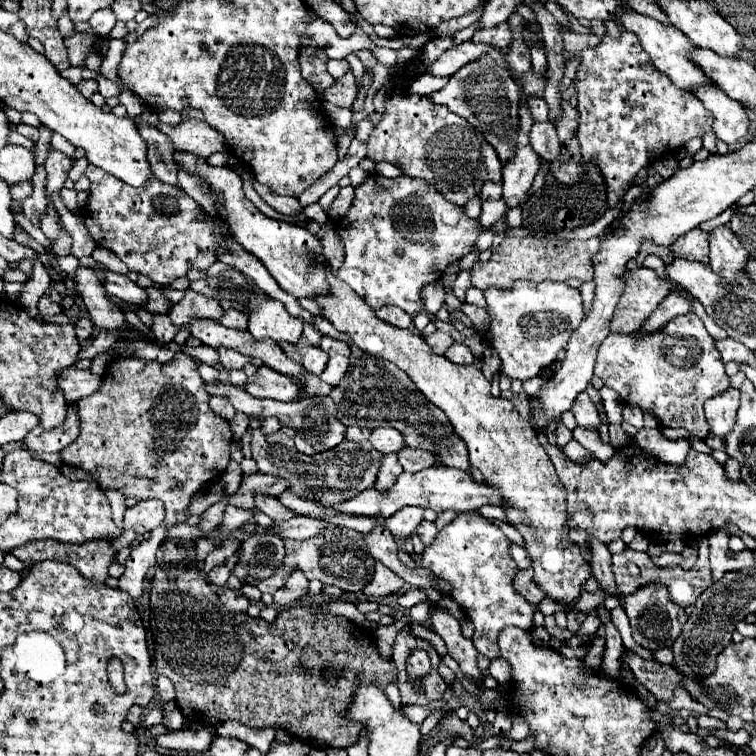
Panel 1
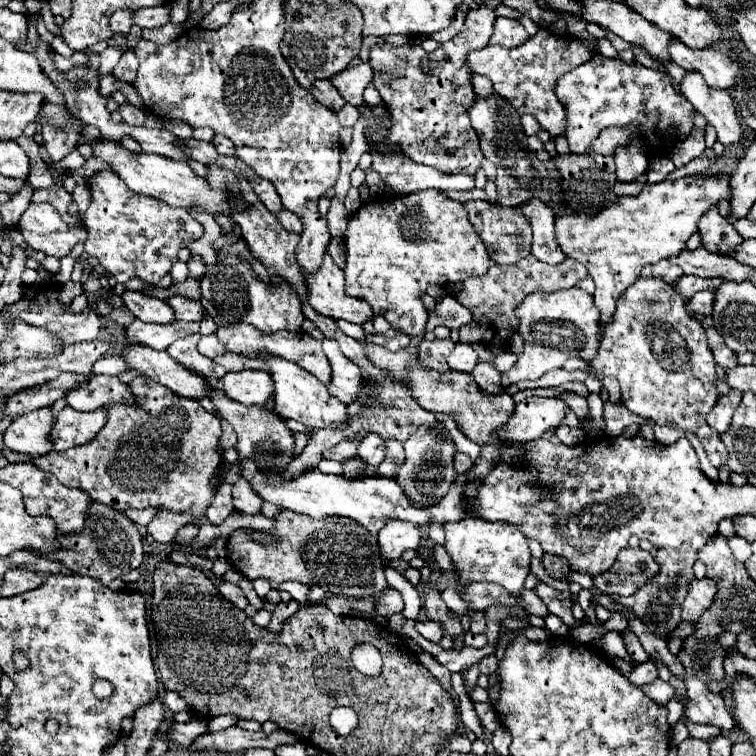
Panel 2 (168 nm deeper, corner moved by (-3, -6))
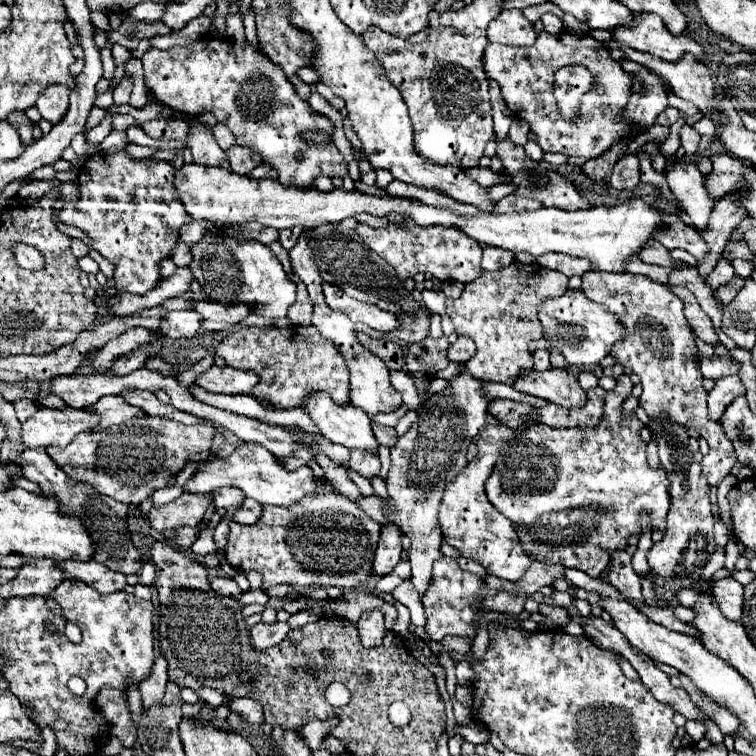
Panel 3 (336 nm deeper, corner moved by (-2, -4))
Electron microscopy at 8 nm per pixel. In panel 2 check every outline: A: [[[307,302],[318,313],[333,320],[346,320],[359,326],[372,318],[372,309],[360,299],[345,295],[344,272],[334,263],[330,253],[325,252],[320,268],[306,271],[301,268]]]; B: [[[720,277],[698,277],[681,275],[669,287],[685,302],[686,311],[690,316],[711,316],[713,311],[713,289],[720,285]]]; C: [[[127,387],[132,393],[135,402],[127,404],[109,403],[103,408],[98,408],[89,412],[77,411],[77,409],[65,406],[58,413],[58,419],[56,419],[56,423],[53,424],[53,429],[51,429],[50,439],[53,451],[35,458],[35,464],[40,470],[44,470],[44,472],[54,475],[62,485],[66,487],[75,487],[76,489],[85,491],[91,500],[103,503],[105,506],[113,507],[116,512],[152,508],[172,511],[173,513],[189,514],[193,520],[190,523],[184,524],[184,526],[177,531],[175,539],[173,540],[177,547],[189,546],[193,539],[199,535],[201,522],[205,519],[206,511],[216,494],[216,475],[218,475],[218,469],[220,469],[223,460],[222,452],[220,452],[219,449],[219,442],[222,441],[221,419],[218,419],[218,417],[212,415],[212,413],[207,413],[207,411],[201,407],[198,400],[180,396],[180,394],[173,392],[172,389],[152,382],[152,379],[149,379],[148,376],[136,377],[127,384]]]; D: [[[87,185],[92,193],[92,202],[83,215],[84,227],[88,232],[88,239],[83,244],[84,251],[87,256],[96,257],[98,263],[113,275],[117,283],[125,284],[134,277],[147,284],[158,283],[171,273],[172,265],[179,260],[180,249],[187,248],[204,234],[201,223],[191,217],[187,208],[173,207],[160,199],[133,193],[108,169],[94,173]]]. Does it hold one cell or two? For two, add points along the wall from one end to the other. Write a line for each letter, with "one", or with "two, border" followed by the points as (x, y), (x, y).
A: one
B: two, border (712, 290), (702, 289), (685, 302)
C: two, border (104, 408), (105, 422), (90, 440), (65, 450), (53, 451)
D: one

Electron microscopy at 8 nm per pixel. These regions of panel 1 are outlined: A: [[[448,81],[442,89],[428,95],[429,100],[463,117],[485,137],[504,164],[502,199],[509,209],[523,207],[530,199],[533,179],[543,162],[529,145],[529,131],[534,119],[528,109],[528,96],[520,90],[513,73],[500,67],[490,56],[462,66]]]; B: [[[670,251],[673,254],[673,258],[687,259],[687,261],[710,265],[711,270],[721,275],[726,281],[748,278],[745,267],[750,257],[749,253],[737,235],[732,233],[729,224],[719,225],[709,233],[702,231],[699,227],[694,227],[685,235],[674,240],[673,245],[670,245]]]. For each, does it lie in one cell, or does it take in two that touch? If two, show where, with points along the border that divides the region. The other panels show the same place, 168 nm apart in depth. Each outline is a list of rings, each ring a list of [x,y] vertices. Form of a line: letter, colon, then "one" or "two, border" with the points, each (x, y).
A: two, border (521, 91), (517, 108), (518, 127), (517, 139), (514, 142), (514, 153), (503, 163)
B: two, border (709, 233), (707, 238), (708, 264)

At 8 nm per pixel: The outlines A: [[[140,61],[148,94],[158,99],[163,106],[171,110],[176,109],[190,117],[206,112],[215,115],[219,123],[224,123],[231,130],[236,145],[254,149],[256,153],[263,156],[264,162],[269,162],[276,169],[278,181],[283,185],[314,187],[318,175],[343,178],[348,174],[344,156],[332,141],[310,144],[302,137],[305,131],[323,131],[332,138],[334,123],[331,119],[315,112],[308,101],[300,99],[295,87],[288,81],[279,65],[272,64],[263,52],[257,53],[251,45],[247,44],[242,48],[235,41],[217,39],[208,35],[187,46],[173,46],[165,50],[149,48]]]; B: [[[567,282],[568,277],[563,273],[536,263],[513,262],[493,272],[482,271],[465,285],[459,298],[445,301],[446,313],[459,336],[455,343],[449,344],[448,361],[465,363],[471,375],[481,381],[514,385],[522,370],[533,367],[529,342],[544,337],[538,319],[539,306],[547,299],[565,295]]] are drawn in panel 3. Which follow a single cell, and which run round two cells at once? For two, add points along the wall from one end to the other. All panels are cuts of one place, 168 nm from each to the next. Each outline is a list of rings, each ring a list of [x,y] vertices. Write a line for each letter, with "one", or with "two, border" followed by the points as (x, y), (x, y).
A: one
B: two, border (459, 336), (468, 336), (475, 345), (475, 351), (466, 361), (466, 364)

